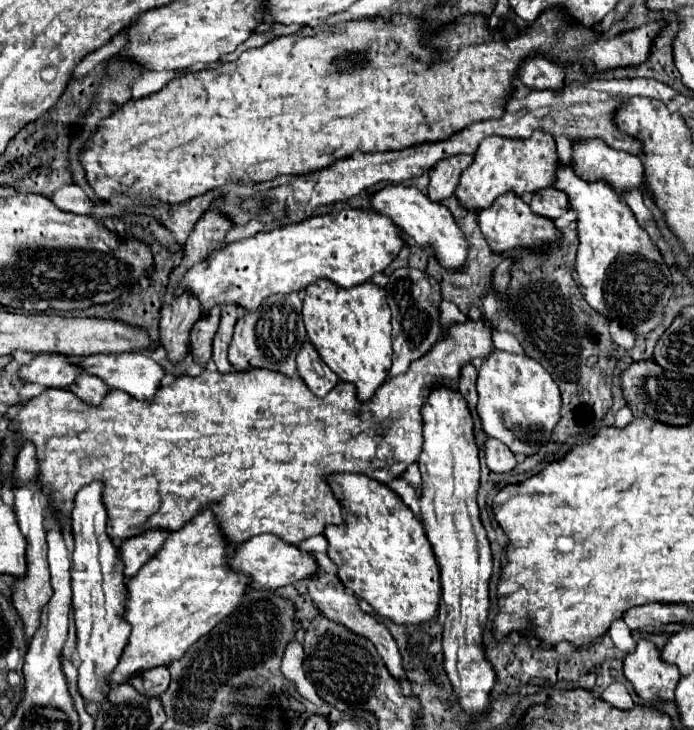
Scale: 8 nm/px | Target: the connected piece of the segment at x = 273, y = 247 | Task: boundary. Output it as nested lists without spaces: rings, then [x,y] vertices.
[[[334,209],[326,215],[316,215],[224,245],[206,261],[196,263],[184,273],[176,295],[184,291],[194,295],[202,305],[202,315],[208,315],[214,305],[228,303],[256,311],[262,299],[306,289],[318,279],[328,279],[344,289],[356,287],[374,273],[384,271],[400,253],[402,245],[402,233],[388,217],[364,209]]]

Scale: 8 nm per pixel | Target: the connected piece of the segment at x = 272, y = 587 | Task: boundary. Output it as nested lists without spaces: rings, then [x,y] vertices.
[[[256,535],[256,537],[248,539],[246,543],[234,547],[234,551],[230,555],[230,567],[232,567],[232,571],[250,575],[248,589],[276,591],[278,587],[312,577],[316,573],[316,559],[312,553],[306,553],[294,545],[288,545],[276,535]]]

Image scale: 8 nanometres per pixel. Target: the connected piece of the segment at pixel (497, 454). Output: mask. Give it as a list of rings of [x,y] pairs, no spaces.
[[[488,439],[484,453],[486,453],[486,465],[494,473],[508,473],[516,465],[514,453],[508,451],[508,447],[504,447],[504,443],[500,443],[498,439]]]

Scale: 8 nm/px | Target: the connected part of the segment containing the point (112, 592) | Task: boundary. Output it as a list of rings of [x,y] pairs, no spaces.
[[[94,481],[82,487],[74,499],[72,511],[72,535],[74,535],[74,569],[72,573],[72,591],[74,591],[74,617],[78,633],[78,689],[86,703],[100,703],[102,711],[108,711],[108,701],[104,689],[106,677],[118,665],[118,659],[124,651],[124,645],[130,635],[130,625],[120,617],[126,603],[126,587],[122,575],[122,561],[118,549],[112,545],[106,535],[106,509],[102,503],[102,483]]]

